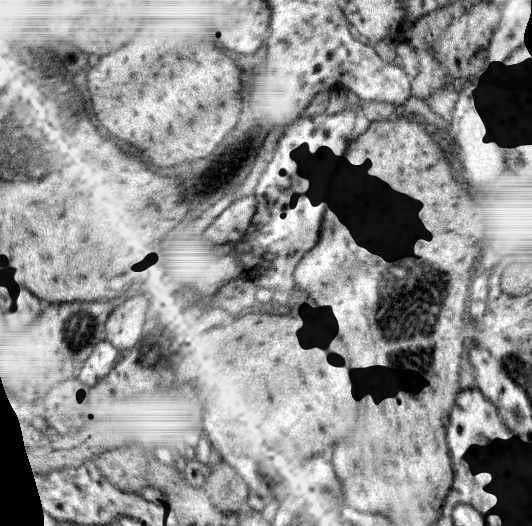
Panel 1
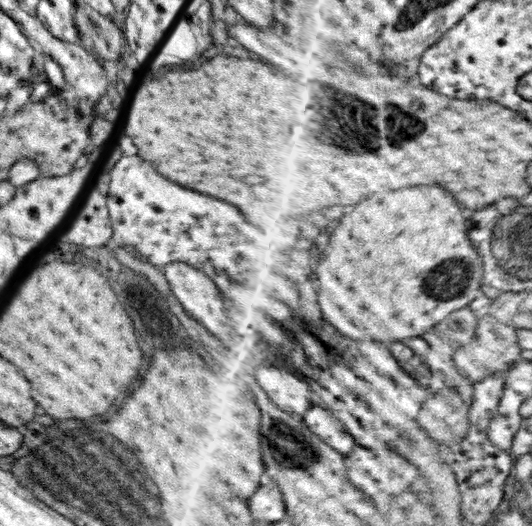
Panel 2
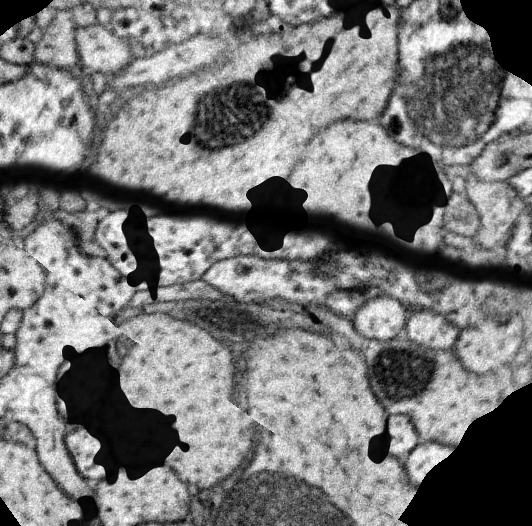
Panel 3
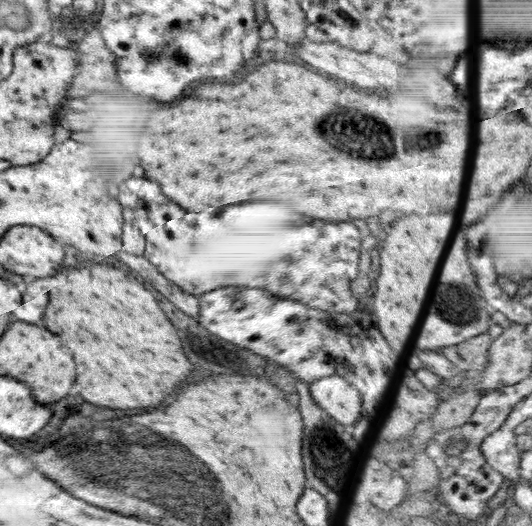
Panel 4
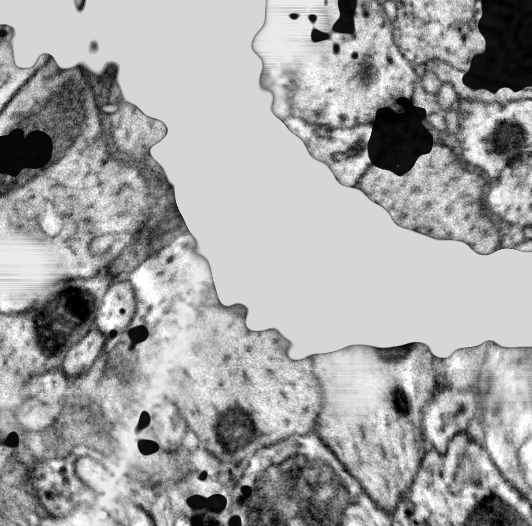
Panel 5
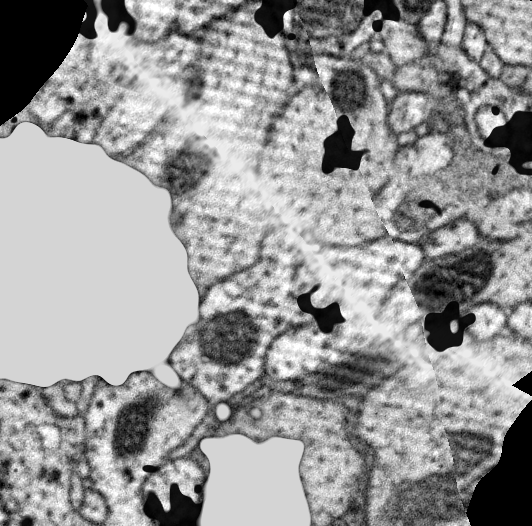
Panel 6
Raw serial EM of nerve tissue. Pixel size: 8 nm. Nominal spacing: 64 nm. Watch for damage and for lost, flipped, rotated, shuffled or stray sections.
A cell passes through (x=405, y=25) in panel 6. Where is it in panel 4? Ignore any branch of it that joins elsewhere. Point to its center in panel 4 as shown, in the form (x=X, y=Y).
(x=512, y=363)

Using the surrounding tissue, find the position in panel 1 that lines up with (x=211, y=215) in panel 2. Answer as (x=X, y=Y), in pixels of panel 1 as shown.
(x=303, y=223)

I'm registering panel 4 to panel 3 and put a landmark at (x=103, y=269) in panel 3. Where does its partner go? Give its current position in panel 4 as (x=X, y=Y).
(x=109, y=216)

